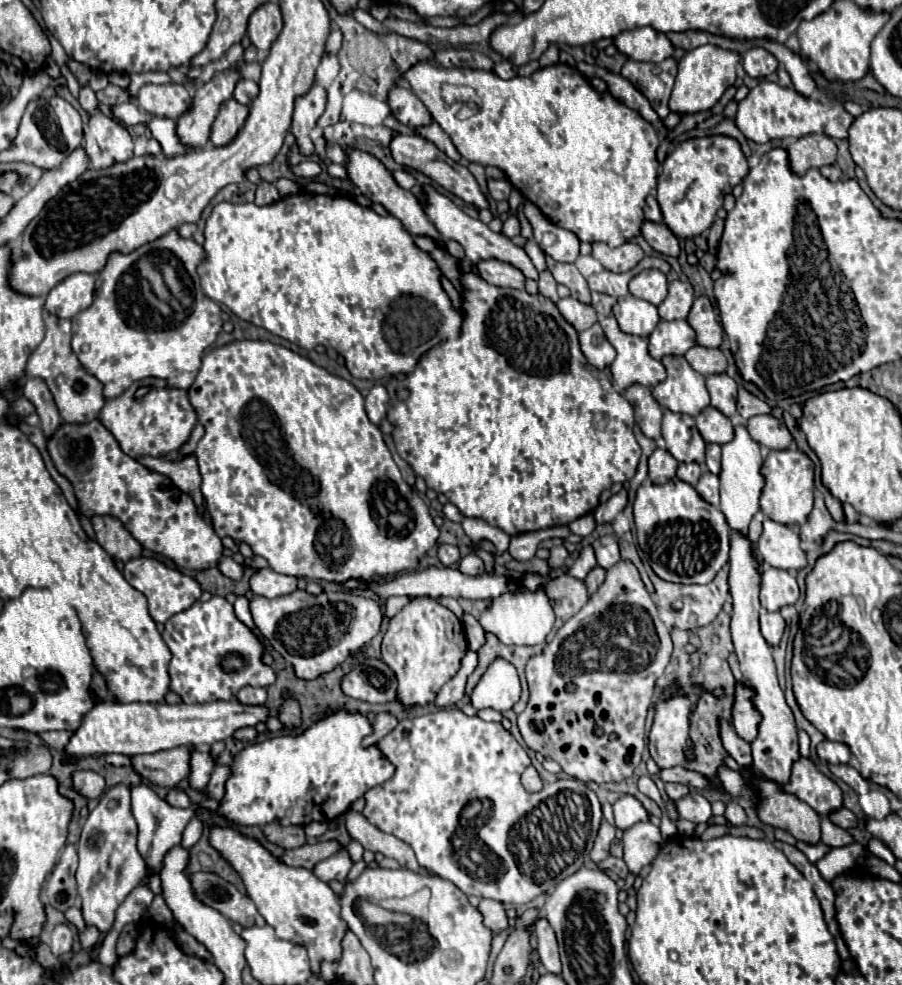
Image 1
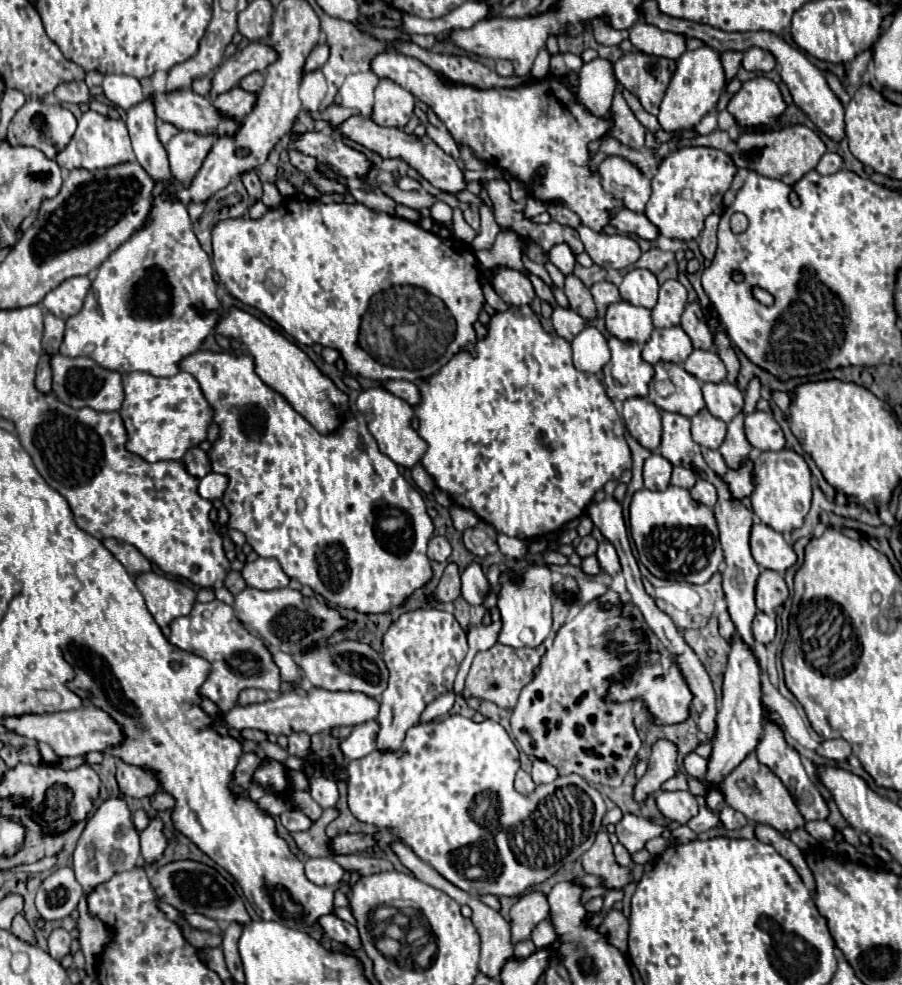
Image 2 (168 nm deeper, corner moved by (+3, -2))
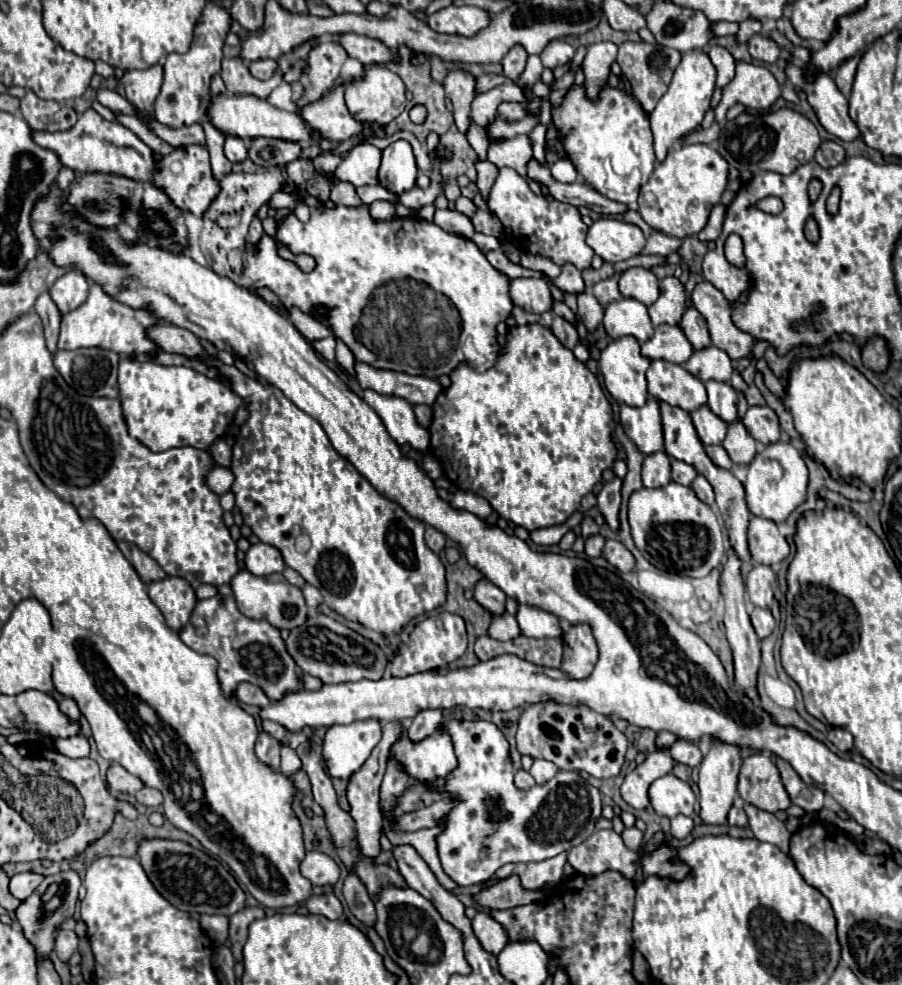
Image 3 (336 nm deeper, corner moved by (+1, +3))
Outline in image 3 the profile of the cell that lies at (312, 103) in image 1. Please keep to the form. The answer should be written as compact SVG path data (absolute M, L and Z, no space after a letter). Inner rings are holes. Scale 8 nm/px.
M328 175L328 177L334 181L334 187L332 187L332 193L330 193L330 199L332 199L336 205L344 205L344 207L360 207L360 205L362 205L360 197L356 195L354 185L350 185L350 183L342 183L342 181L336 181L334 175Z

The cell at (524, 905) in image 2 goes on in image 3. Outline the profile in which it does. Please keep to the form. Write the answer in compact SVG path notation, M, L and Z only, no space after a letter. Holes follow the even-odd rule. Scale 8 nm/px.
M560 853L556 857L544 859L544 861L534 861L526 863L520 869L520 879L526 889L542 889L548 885L552 879L562 879L562 867L566 863L568 853Z

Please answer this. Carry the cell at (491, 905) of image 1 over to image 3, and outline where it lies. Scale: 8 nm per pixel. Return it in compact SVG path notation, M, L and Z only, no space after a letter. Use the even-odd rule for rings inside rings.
M480 911L474 919L472 919L472 927L474 927L474 935L478 937L478 941L482 943L482 947L488 953L498 955L506 943L508 943L508 935L502 929L502 925L498 925L486 911Z

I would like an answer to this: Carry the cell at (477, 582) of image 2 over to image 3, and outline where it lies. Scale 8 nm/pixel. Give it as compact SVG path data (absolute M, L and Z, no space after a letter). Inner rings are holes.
M486 579L476 585L474 599L492 615L502 615L506 611L506 593L502 593L502 589L498 589Z

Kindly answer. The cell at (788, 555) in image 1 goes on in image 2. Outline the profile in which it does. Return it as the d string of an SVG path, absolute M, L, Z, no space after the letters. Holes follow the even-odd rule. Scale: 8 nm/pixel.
M754 524L750 534L750 548L752 556L758 566L770 568L776 572L786 572L790 566L796 564L794 548L784 540L784 536L772 530L766 524Z

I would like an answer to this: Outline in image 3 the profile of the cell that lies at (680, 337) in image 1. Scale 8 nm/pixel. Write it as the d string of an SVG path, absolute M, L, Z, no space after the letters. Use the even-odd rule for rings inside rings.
M658 325L652 339L642 343L642 355L684 365L692 355L692 345L678 325Z

